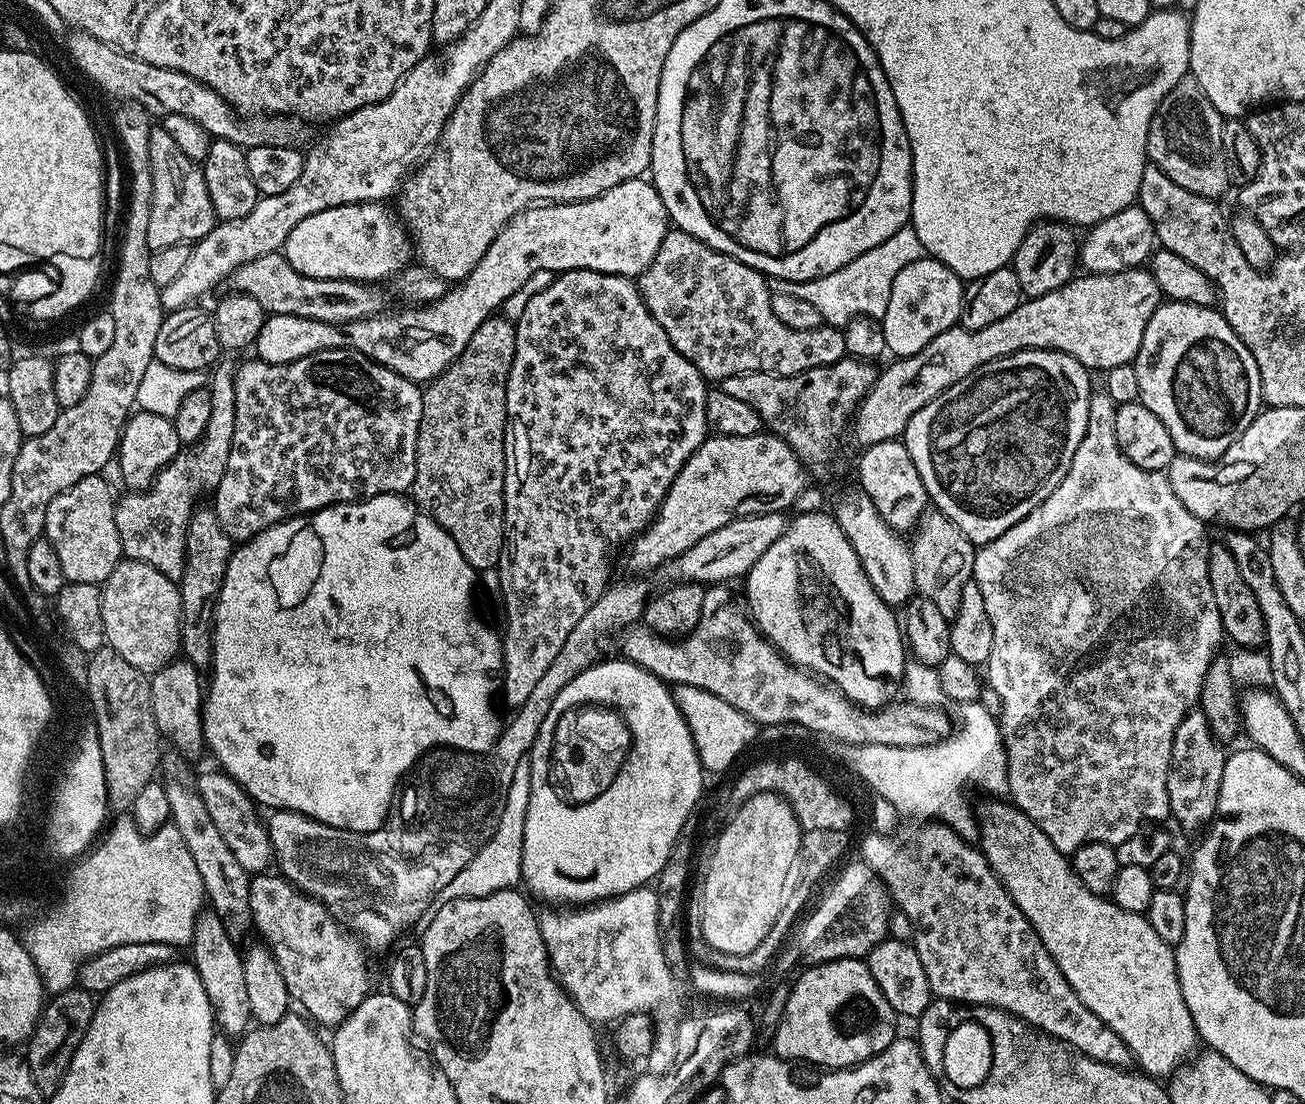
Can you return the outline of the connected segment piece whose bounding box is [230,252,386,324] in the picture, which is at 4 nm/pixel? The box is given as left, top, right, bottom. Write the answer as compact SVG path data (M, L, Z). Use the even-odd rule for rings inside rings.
M280 252L262 254L262 258L254 258L254 262L246 262L246 266L238 266L230 277L232 292L244 292L258 301L265 313L294 314L298 318L314 318L318 322L334 322L345 324L361 320L367 316L378 316L385 311L386 305L380 297L379 287L369 286L355 280L319 280L306 274L298 274L294 266Z

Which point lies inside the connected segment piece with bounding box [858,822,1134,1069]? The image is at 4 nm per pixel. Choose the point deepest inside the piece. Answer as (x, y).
(977, 948)

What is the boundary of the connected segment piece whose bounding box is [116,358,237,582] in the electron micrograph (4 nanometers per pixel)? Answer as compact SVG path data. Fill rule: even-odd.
M228 358L221 359L211 369L210 379L206 387L210 394L210 422L206 425L206 434L196 444L185 447L170 461L154 478L152 485L144 492L128 492L116 501L116 521L118 522L118 538L120 551L127 559L141 560L160 570L168 579L180 581L186 558L186 530L190 526L190 518L198 507L199 498L203 492L215 493L222 482L222 474L226 474L226 462L230 458L232 439L234 438L234 382L236 381L237 365L231 364Z

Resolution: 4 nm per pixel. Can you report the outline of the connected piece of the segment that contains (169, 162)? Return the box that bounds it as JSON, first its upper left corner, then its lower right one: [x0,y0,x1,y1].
[146,126,218,252]

